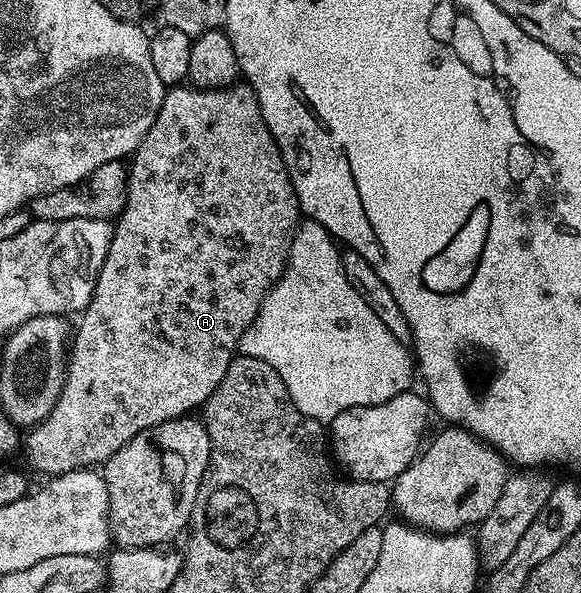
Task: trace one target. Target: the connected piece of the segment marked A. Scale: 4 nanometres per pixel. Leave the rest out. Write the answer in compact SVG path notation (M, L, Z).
M181 83L175 87L169 88L167 92L165 92L164 98L162 99L162 107L158 111L158 115L154 119L150 131L146 131L142 143L136 148L135 153L131 154L130 168L128 171L128 201L124 205L124 210L120 213L119 217L115 218L110 251L106 251L106 259L102 263L102 271L96 280L94 295L90 299L90 303L85 307L83 313L79 314L78 321L80 321L80 326L78 326L77 329L75 326L74 336L70 341L68 364L64 375L64 387L60 392L58 403L52 409L52 414L44 421L41 421L39 425L29 428L26 436L23 438L22 454L24 453L25 459L28 460L29 467L36 473L45 473L43 476L51 479L66 475L75 469L92 469L93 467L103 466L104 462L110 460L119 449L126 447L126 443L130 443L130 439L134 439L134 435L138 435L144 429L154 427L158 423L166 423L175 417L191 414L193 411L199 410L204 406L206 399L210 399L210 395L214 395L218 383L222 383L222 379L230 367L232 358L237 356L242 335L246 331L246 327L250 327L252 321L258 315L260 305L264 302L264 297L271 291L273 285L276 284L276 280L283 275L284 268L288 262L288 252L290 251L292 240L294 239L294 235L296 234L301 220L300 204L296 198L294 187L290 183L290 175L286 171L286 163L282 159L278 143L270 135L270 127L266 127L266 123L262 119L262 107L258 103L258 95L256 92L254 92L247 83L227 85L225 89L198 89L188 83Z

